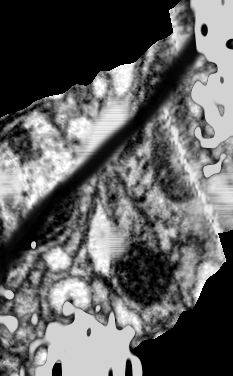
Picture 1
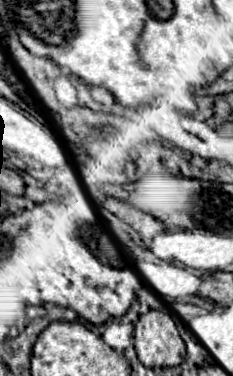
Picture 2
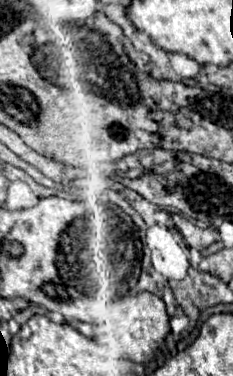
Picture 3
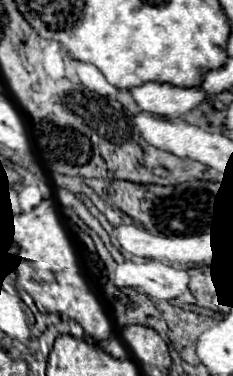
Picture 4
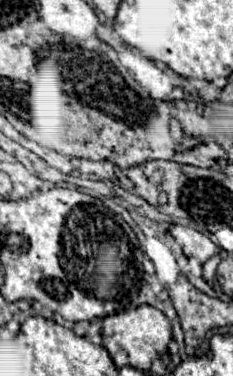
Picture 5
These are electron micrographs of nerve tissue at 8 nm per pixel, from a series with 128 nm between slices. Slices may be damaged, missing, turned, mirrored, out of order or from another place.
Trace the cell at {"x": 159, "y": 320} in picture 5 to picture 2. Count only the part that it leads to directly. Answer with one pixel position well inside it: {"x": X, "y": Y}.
{"x": 155, "y": 341}

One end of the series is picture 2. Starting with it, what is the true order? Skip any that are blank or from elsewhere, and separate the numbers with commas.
2, 4, 1, 5, 3

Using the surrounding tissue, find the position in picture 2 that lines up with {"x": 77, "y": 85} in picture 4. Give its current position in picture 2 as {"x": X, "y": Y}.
{"x": 83, "y": 98}

